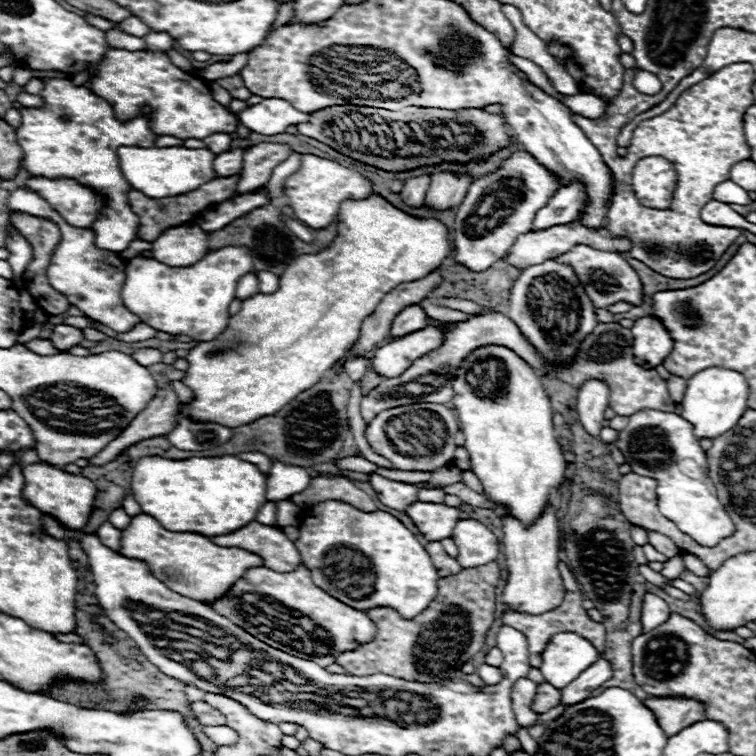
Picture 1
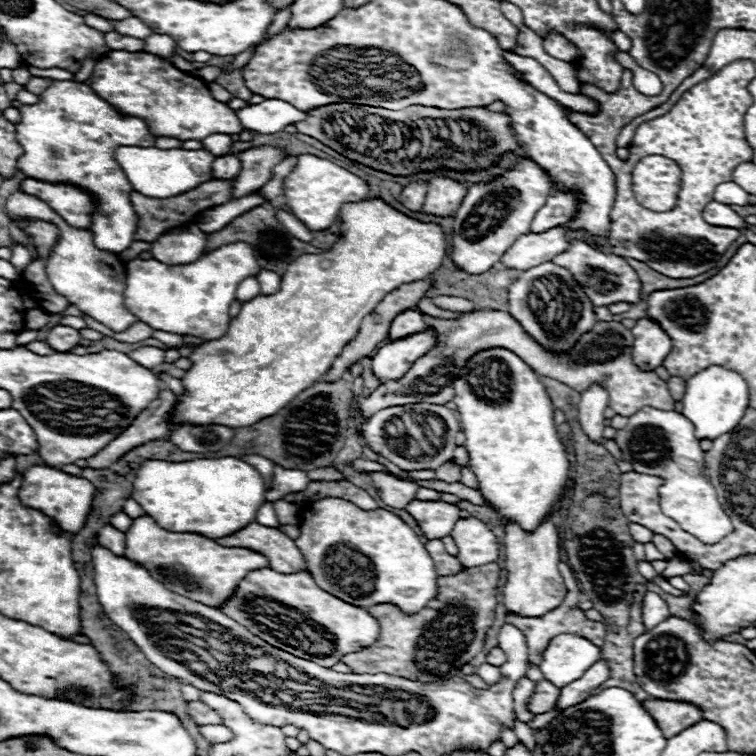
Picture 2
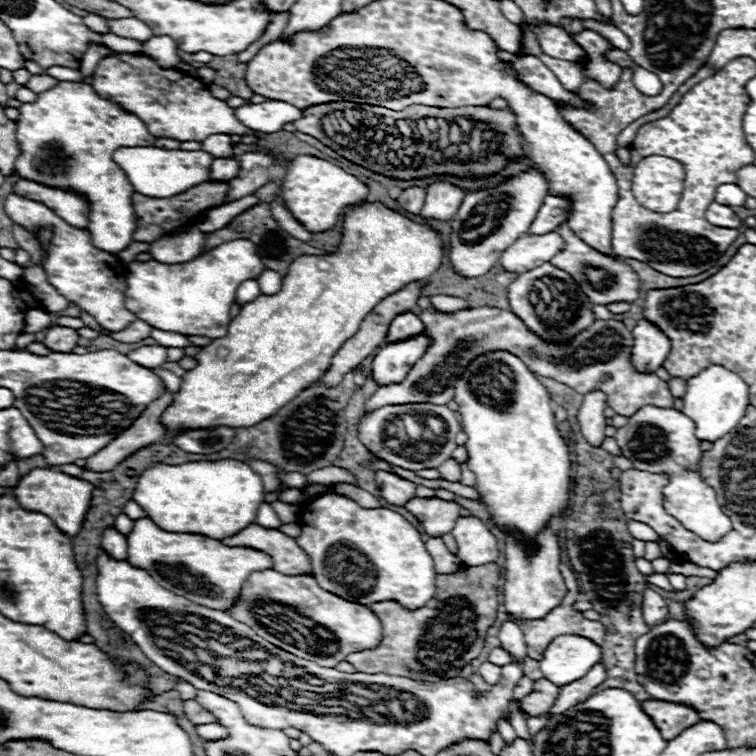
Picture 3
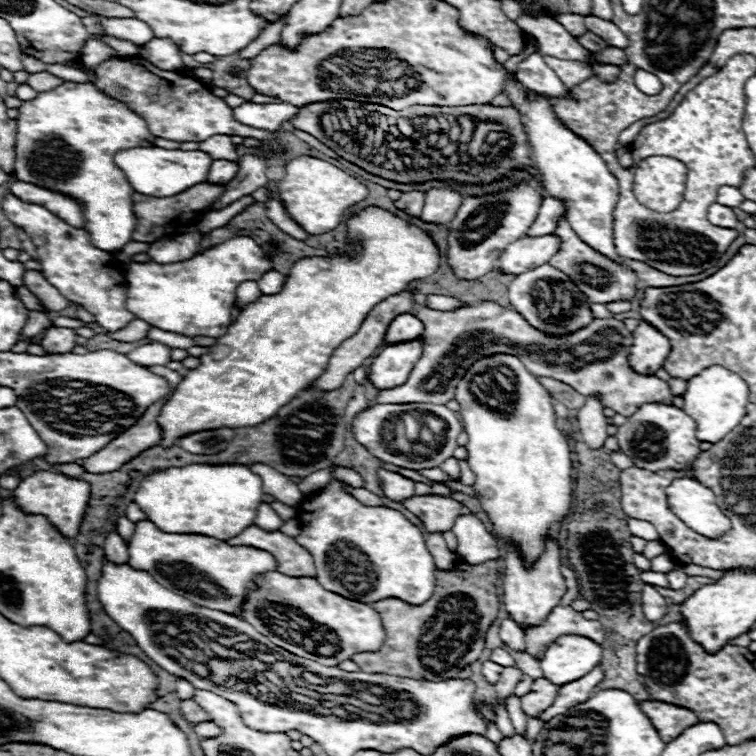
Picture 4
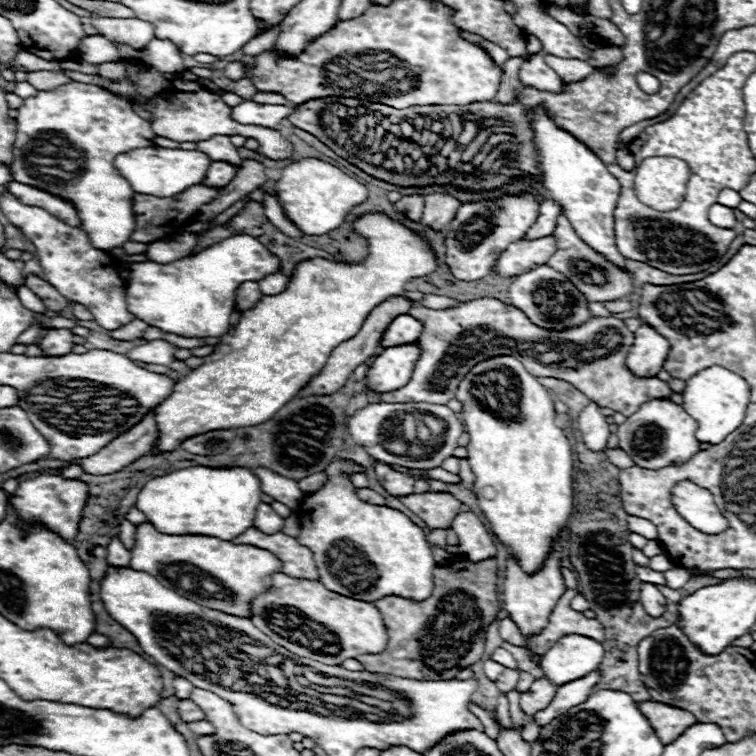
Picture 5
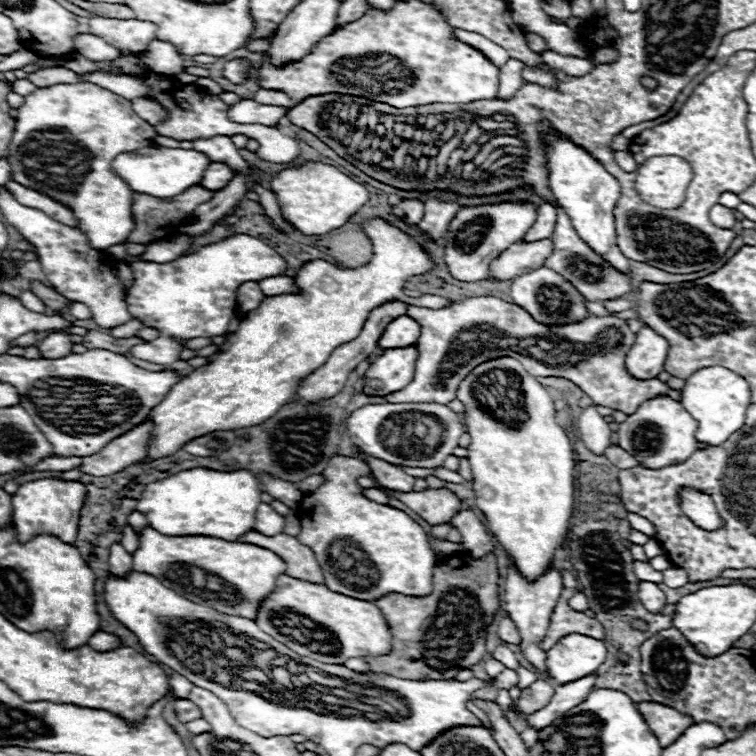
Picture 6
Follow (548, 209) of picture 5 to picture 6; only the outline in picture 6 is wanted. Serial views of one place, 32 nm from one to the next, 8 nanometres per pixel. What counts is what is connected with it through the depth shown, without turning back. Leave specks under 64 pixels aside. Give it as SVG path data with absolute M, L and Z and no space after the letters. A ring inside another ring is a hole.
M542 202L538 208L538 218L532 224L532 228L526 232L524 240L542 240L552 236L556 216L558 216L558 206L554 206L552 202Z

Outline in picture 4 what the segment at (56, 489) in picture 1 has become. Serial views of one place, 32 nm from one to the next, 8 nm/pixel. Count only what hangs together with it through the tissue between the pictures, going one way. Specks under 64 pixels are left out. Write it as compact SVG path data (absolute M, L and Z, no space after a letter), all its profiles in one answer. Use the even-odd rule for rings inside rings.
M34 470L32 476L24 478L18 488L14 490L14 500L20 510L30 514L44 514L66 538L74 538L80 530L84 512L90 500L90 484L84 480L68 478L58 472L48 470Z

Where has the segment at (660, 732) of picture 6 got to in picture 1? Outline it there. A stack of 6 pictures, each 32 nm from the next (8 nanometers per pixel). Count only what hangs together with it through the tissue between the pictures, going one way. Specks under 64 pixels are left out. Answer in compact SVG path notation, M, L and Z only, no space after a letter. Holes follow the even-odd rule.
M650 696L644 700L644 704L648 704L648 708L656 714L660 726L668 736L674 736L676 732L680 732L680 728L686 728L688 724L704 720L706 712L700 700L684 700L682 696L680 698Z

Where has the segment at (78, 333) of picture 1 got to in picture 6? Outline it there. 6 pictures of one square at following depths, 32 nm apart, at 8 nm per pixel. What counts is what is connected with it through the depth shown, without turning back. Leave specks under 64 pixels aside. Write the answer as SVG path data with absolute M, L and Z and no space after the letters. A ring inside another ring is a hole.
M52 330L42 342L36 344L42 352L42 358L60 358L72 352L72 340L68 332L62 330Z

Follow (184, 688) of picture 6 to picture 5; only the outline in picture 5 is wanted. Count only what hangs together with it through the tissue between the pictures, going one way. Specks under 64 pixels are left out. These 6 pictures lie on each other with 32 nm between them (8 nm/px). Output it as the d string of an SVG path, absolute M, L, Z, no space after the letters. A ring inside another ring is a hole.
M176 676L176 680L174 680L174 688L176 688L176 696L178 698L190 698L190 694L192 694L192 684L186 680L186 678L180 678L180 676Z

